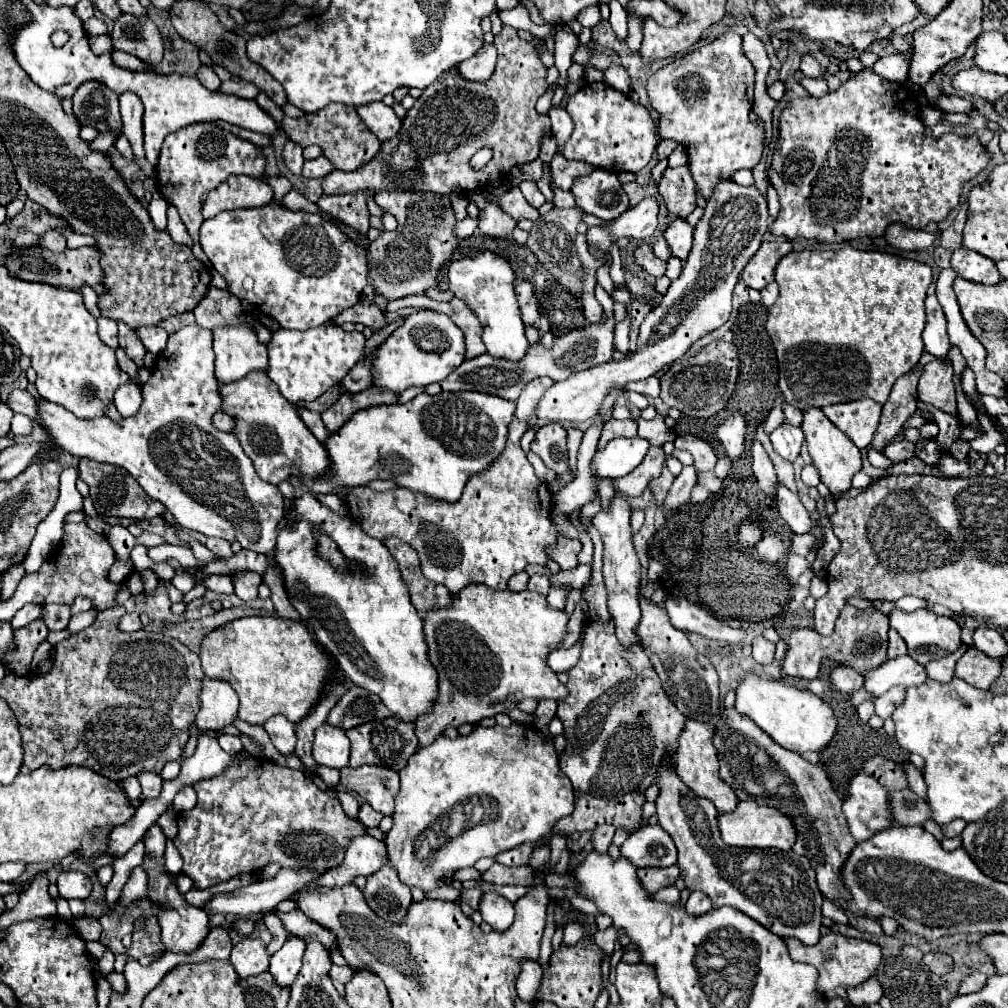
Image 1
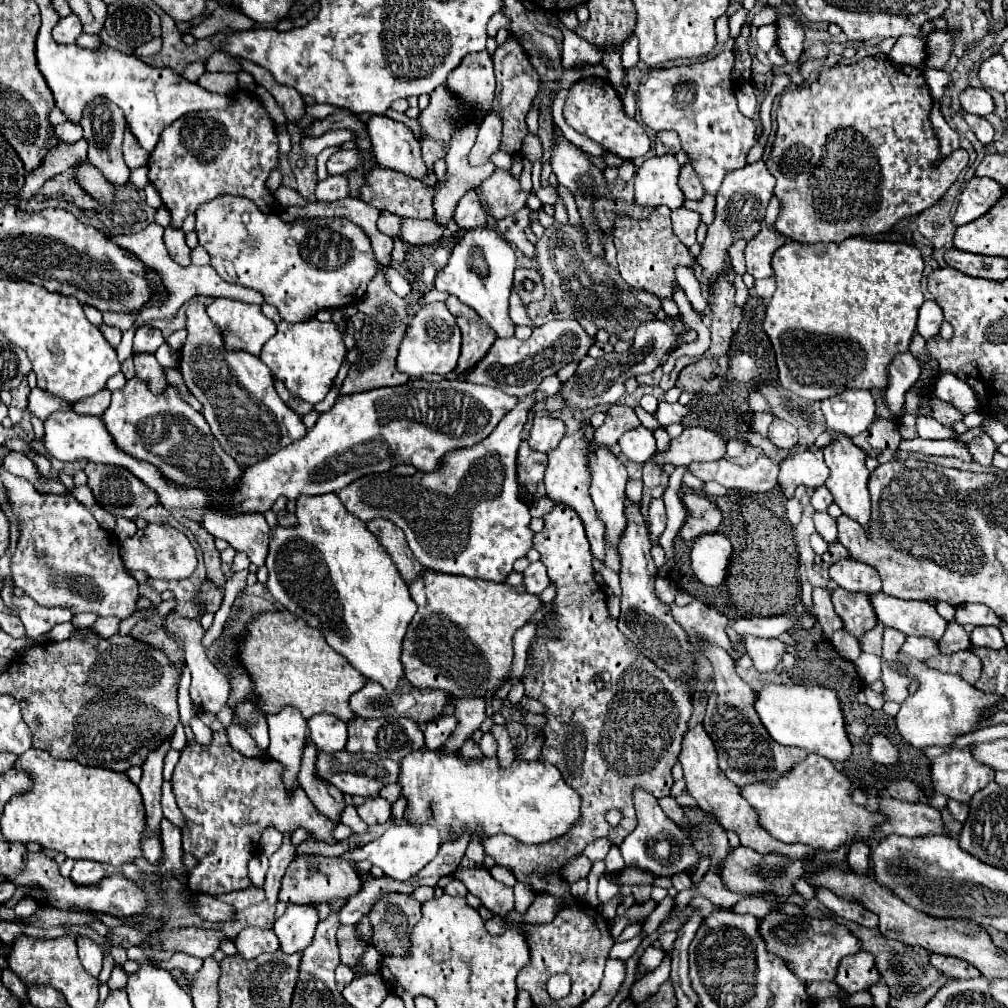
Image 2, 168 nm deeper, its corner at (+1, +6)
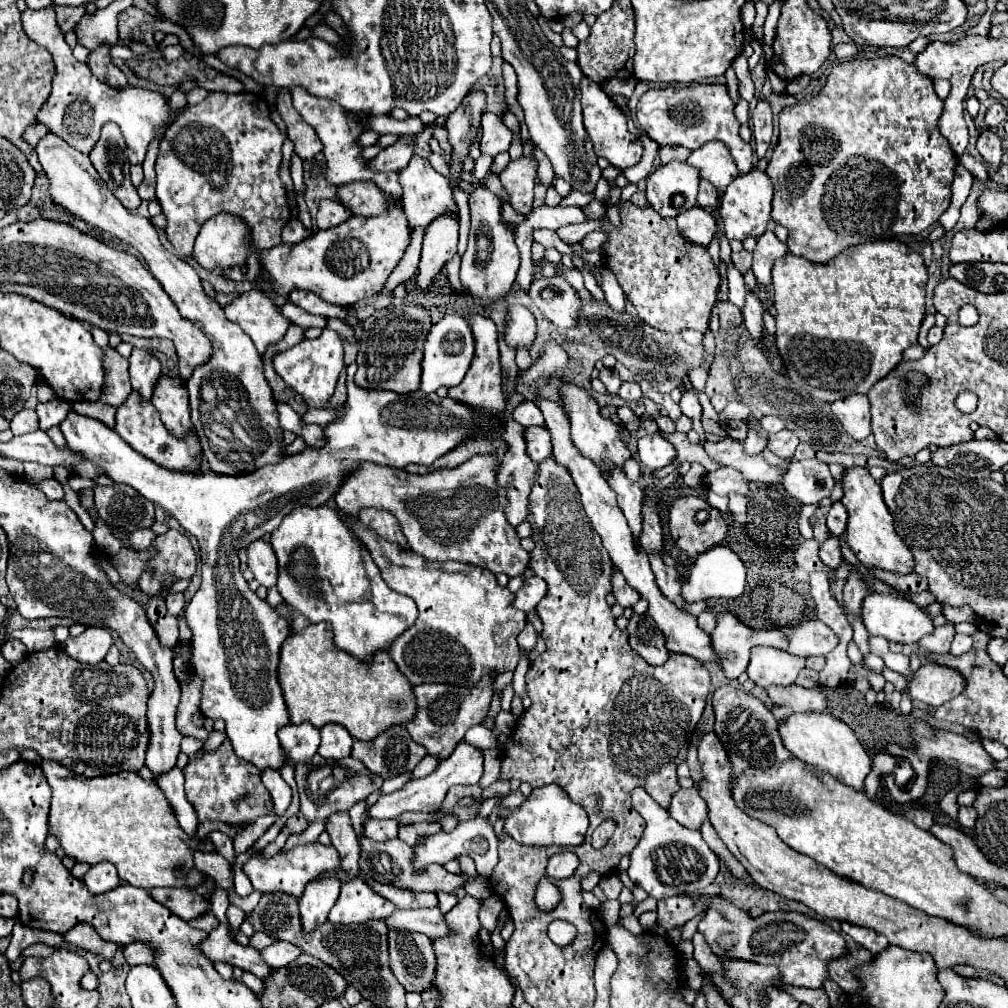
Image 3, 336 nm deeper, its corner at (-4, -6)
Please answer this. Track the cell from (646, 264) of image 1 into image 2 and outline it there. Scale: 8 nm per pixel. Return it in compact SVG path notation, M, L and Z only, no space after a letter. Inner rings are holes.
M658 206L648 220L632 222L628 218L616 220L616 250L618 250L618 270L622 278L636 288L654 292L658 298L670 298L670 288L674 278L674 268L678 264L694 266L694 258L688 248L674 236L670 226L670 208Z

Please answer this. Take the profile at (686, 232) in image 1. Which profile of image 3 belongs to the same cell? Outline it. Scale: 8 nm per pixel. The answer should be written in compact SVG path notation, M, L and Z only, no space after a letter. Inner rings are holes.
M693 206L685 212L681 212L677 216L677 226L679 226L679 232L683 234L683 238L687 238L689 242L699 242L701 246L709 246L715 230L717 230L715 218L711 216L711 212L701 206Z

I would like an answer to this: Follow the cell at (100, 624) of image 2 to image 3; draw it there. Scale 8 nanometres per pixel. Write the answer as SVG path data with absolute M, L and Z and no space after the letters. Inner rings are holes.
M89 626L81 636L67 638L67 642L63 642L63 650L79 662L97 664L105 658L111 644L113 644L111 634L105 628Z

